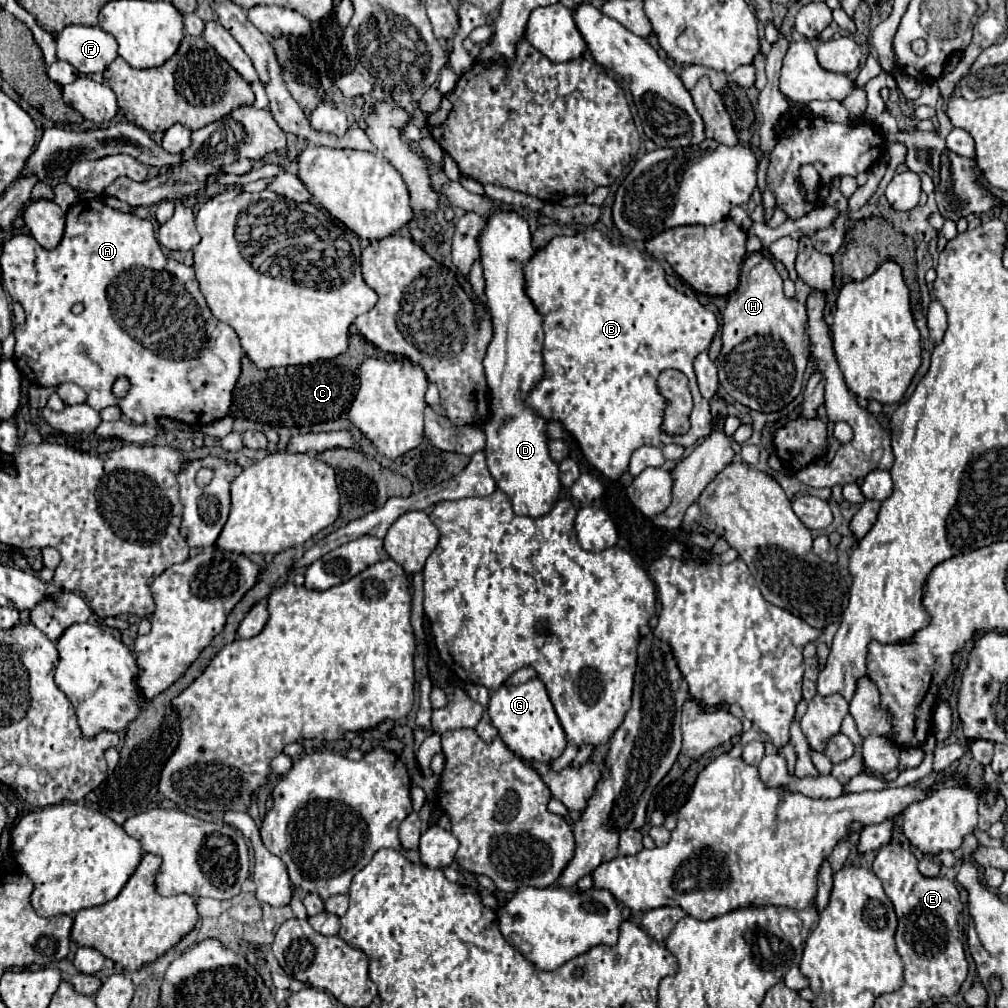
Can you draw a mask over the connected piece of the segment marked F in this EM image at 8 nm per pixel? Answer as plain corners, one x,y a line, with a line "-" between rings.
67,25
57,35
57,59
71,63
79,73
103,73
117,59
117,41
101,27

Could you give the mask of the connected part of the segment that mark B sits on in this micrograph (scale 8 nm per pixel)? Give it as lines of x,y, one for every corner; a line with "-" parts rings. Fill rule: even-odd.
585,229
581,231
579,235
575,237
555,237
551,239
543,249
539,249
531,261
527,263
525,267
525,281
527,281
527,295
531,297
533,305
537,307
537,311
543,315
543,329
545,329
545,343
543,343
543,361
545,361
545,377
543,381
537,383
537,387
529,393
527,397
527,405
531,409
535,409
539,415
543,415
545,419
549,421
559,421
563,423
563,427
577,439
581,451
585,453
587,461
597,469
601,471
605,477
609,479
619,479
623,473
627,473
627,465
629,465
629,457
635,449
643,447
643,445
653,445
653,447
659,447
663,449
665,445
669,443
677,443
677,445
683,445
683,447
689,447
693,445
695,441
707,437
711,433
711,411
709,411
709,401
705,401
697,389
697,381
695,381
695,373
693,373
693,359
697,357
697,353
709,349
711,345
711,339
717,331
717,317
707,311
697,299
689,299
687,295
675,291
667,279
665,279
665,271
663,267
651,259
651,257
645,257
637,247
633,245
613,245
601,231
597,229
-
663,369
679,369
687,375
689,383
691,383
691,395
693,395
693,427
689,433
685,433
683,437
669,437
665,433
659,431
659,425
661,425
661,415
663,415
663,407
665,407
665,399
659,395
657,391
657,377

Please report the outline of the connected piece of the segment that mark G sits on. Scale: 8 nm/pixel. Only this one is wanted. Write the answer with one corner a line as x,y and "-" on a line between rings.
531,679
521,685
503,685
491,693
487,713
491,717
493,727
497,727
499,737
503,743
513,751
519,753
525,761
539,761
551,763
555,761
567,745
567,735
559,725
559,717
551,705
549,693
539,679

